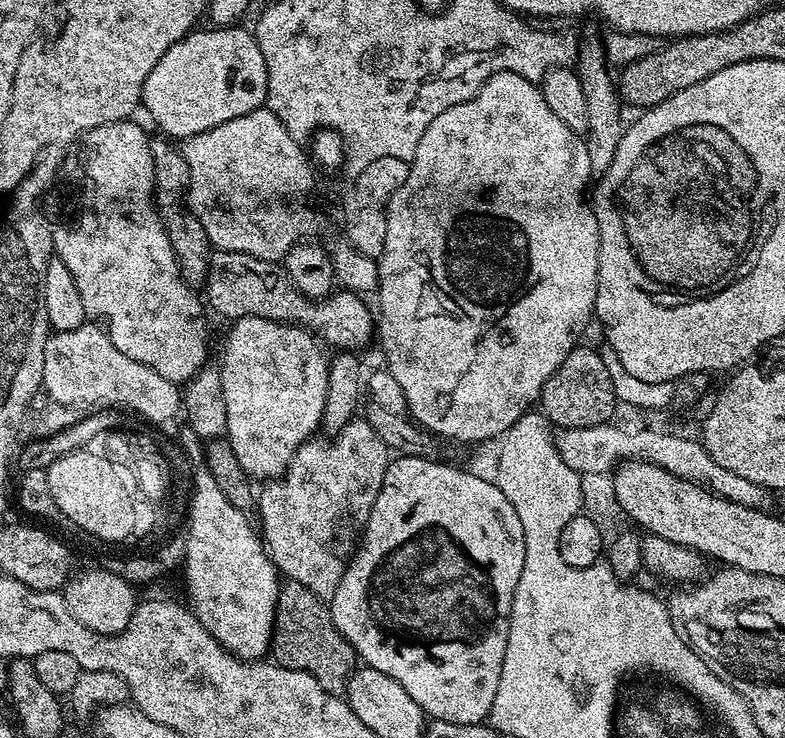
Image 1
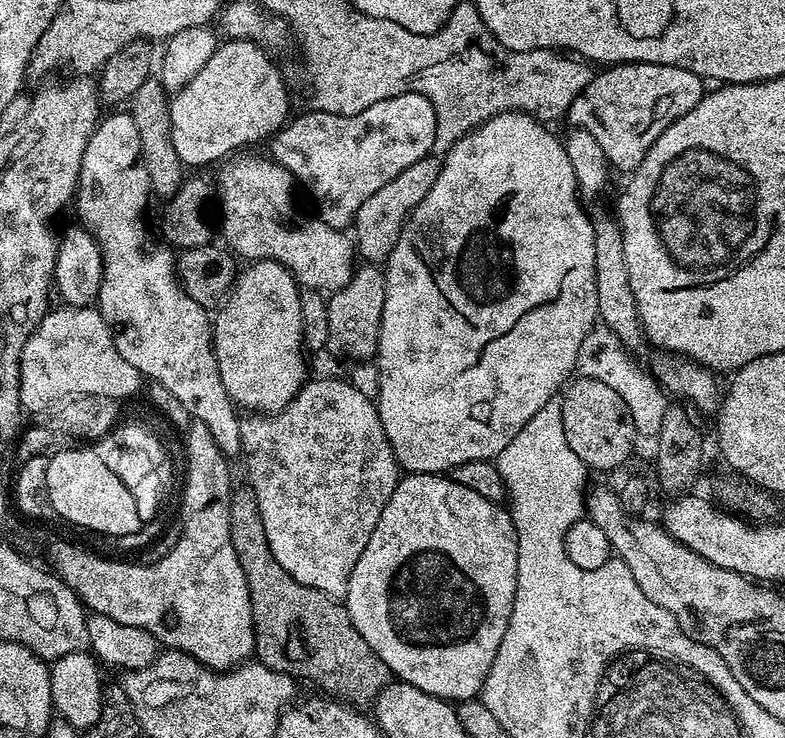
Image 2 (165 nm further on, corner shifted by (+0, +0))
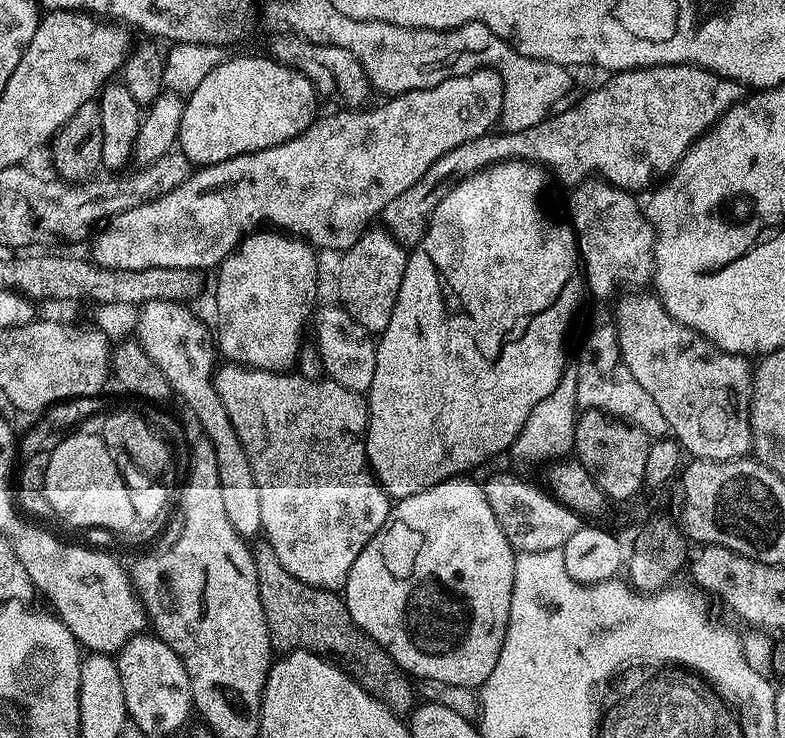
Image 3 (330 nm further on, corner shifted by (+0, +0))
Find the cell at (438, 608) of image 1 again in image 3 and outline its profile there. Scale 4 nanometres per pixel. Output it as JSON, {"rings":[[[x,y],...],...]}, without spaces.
{"rings":[[[453,478],[443,480],[441,484],[430,486],[418,494],[410,494],[406,498],[395,501],[389,507],[386,522],[366,542],[362,554],[354,558],[354,566],[350,566],[350,574],[346,578],[342,589],[342,599],[350,610],[350,618],[378,646],[386,650],[389,658],[397,664],[409,677],[424,679],[438,679],[439,682],[454,683],[473,690],[490,678],[490,670],[494,670],[494,662],[498,662],[498,654],[502,650],[502,642],[506,638],[506,630],[510,622],[510,598],[514,590],[514,566],[517,553],[510,546],[506,534],[502,534],[502,526],[498,526],[498,518],[494,510],[490,510],[490,502],[486,502],[486,494],[479,483],[468,480],[472,478]]]}

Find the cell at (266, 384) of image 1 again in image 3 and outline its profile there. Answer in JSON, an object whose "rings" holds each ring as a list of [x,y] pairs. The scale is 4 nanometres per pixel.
{"rings":[[[280,230],[271,231],[256,232],[253,236],[245,235],[236,251],[230,253],[218,266],[218,271],[215,273],[216,283],[214,283],[218,302],[214,344],[219,355],[220,352],[224,355],[225,361],[243,364],[246,368],[280,370],[296,360],[297,353],[302,347],[300,331],[304,328],[304,319],[307,318],[308,311],[310,311],[309,316],[313,311],[312,295],[316,292],[318,252],[303,238],[285,234]]]}

